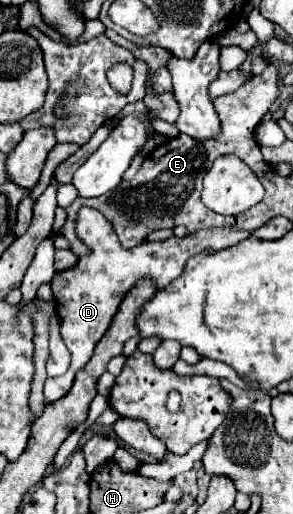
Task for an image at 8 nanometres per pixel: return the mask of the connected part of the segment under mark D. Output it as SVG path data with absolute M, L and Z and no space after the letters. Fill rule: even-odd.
M93 208L79 210L77 234L91 248L91 254L79 258L77 266L65 272L57 272L51 280L51 288L55 294L55 310L61 320L61 338L65 340L71 352L71 366L67 374L45 380L43 389L45 403L57 401L71 390L75 374L91 360L93 348L107 332L123 296L139 278L153 278L159 284L159 288L163 288L181 276L187 258L191 258L193 254L217 252L223 250L225 246L237 244L243 238L251 236L249 232L245 230L241 232L237 228L207 228L207 230L195 230L183 238L171 236L159 242L143 242L141 246L127 250L121 246L111 222L105 220L105 216L99 210Z

